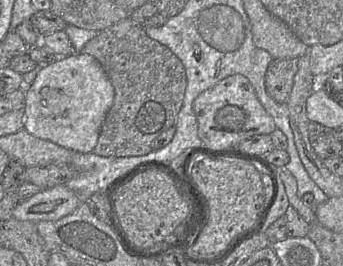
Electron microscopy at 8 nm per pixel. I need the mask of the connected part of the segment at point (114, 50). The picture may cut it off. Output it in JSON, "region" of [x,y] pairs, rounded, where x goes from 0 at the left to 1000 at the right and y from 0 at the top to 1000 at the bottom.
{"region":[[[379,68],[289,117],[245,169],[239,199],[265,207],[292,237],[332,335],[329,395],[306,440],[271,575],[297,590],[385,590],[443,571],[446,530],[496,477],[513,474],[542,338],[531,237],[490,177],[434,143],[417,94]]]}

